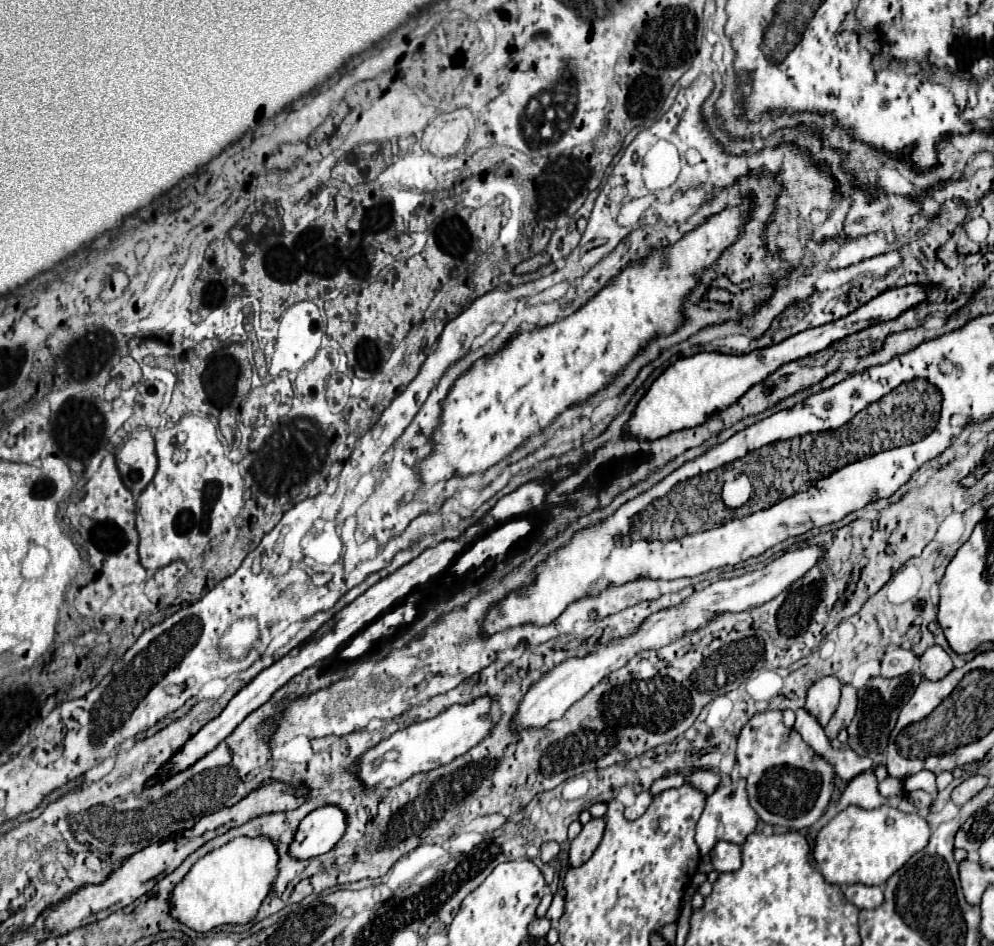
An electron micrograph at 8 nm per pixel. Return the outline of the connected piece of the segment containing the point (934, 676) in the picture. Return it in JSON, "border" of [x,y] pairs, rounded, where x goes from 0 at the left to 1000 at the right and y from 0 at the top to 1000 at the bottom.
{"border":[[[939,682],[935,684],[927,695],[927,709],[931,714],[931,718],[935,720],[945,720],[949,718],[957,707],[959,707],[959,699],[957,695],[945,684],[945,682]]]}

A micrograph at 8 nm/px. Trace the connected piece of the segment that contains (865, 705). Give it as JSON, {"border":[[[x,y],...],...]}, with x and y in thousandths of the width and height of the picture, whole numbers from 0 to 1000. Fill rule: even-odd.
{"border":[[[906,714],[906,716],[898,716],[898,718],[876,716],[872,720],[872,724],[864,728],[862,754],[860,754],[860,760],[856,762],[856,766],[852,768],[854,788],[864,800],[880,802],[882,798],[886,798],[890,794],[892,783],[894,783],[894,775],[898,773],[898,768],[902,764],[904,752],[914,741],[919,730],[921,730],[921,724],[919,724],[916,714]]]}

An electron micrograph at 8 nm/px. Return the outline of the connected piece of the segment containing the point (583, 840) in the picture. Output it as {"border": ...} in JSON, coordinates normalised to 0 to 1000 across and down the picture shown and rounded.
{"border":[[[607,864],[595,866],[591,872],[587,872],[587,878],[574,889],[572,914],[580,916],[580,914],[589,912],[597,904],[601,893],[605,891],[607,881],[609,881],[609,866]]]}

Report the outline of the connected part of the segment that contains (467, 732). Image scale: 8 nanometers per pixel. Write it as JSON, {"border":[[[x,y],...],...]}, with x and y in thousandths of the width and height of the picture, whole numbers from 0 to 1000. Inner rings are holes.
{"border":[[[488,735],[488,737],[480,737],[474,743],[468,745],[456,745],[452,749],[448,749],[446,754],[442,754],[436,760],[424,762],[424,764],[415,764],[399,775],[395,775],[391,781],[383,783],[379,790],[371,792],[365,800],[363,800],[363,823],[369,832],[379,832],[379,834],[393,834],[401,828],[405,828],[407,823],[411,823],[418,817],[426,817],[426,815],[434,815],[438,811],[450,809],[456,802],[468,798],[474,790],[482,788],[494,773],[498,762],[494,760],[494,747],[498,745],[498,739]],[[391,794],[399,794],[399,802],[391,802],[389,796]]]}

